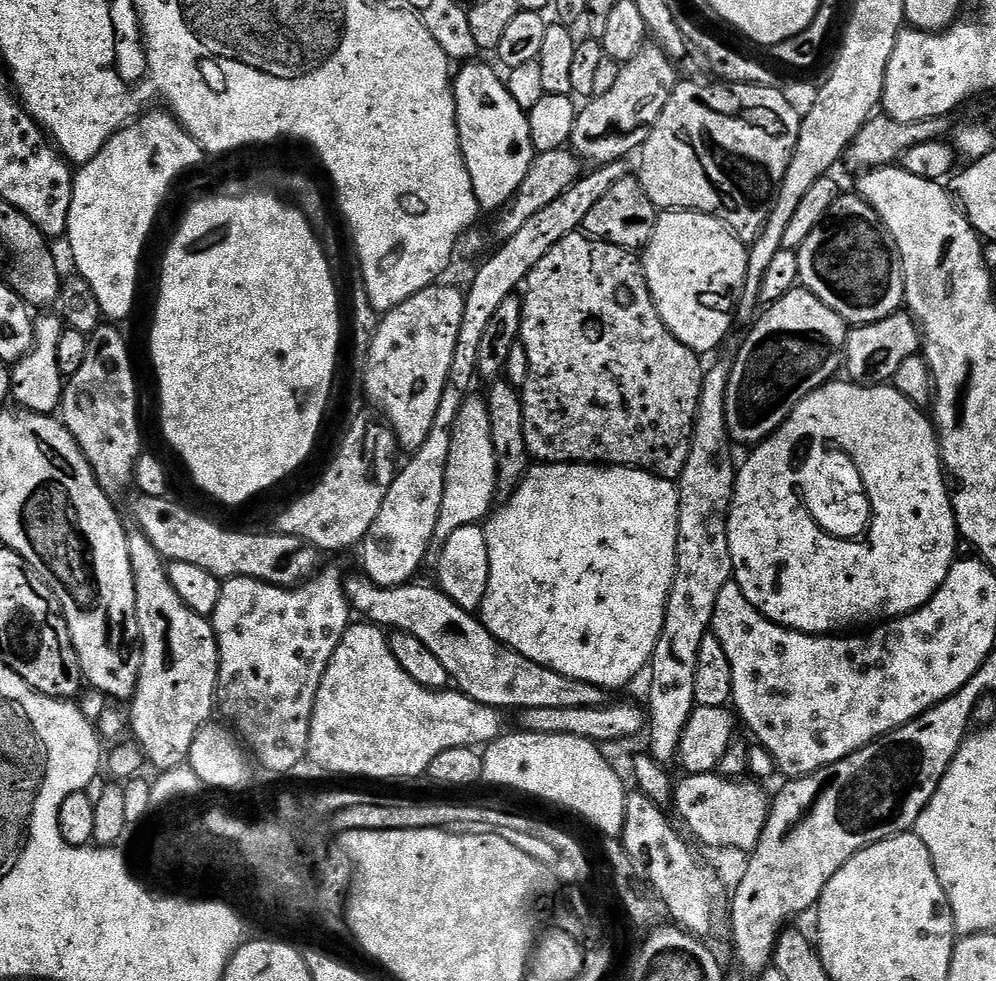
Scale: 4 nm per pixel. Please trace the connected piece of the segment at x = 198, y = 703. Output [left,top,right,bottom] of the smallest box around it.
[128,530,220,772]

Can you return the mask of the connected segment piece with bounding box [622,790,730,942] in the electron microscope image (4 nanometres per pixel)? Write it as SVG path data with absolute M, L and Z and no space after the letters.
M633 791L628 798L622 847L634 861L642 865L647 883L666 909L667 915L673 916L676 919L673 921L685 932L705 942L711 941L711 936L729 927L729 893L712 865L700 861L692 853L691 846L672 829L666 813L646 793Z

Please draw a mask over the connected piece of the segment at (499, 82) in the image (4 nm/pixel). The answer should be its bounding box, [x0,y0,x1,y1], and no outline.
[452,62,536,214]

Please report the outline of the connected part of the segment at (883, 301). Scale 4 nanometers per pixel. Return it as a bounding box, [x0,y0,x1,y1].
[796,193,904,326]

